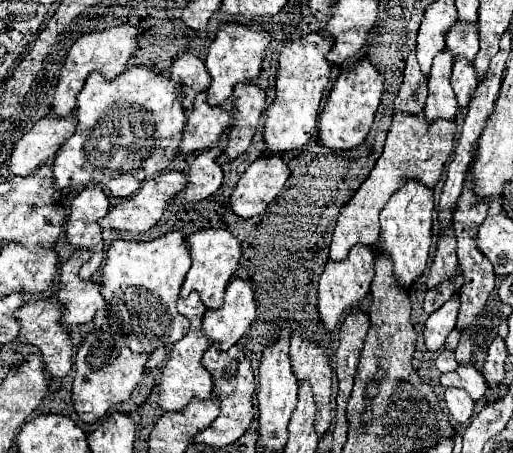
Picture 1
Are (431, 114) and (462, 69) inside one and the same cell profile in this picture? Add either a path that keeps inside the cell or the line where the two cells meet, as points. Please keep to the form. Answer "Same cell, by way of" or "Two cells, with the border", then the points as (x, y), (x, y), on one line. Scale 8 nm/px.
Two cells, with the border (454, 59), (451, 76), (451, 86), (455, 91), (455, 96), (457, 97), (458, 105), (460, 107)

